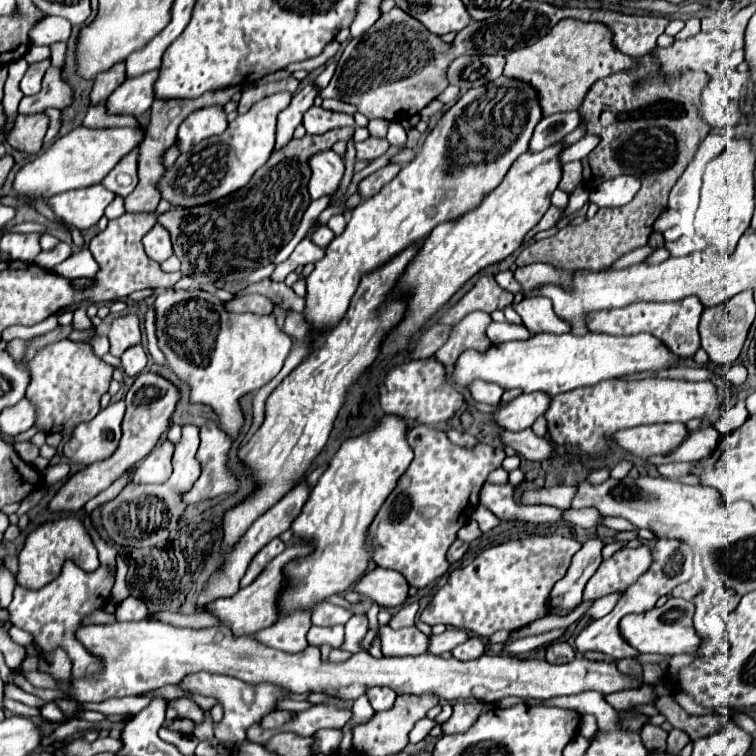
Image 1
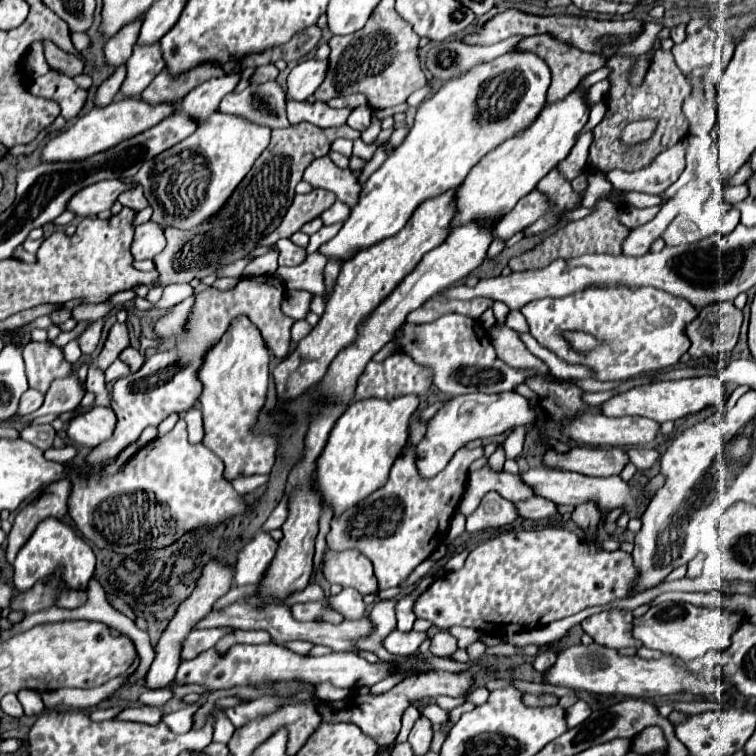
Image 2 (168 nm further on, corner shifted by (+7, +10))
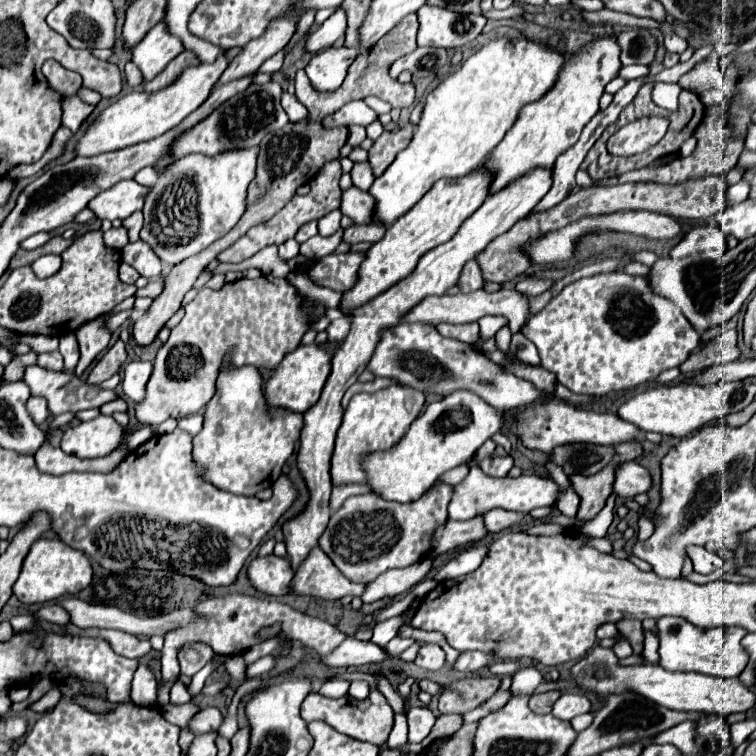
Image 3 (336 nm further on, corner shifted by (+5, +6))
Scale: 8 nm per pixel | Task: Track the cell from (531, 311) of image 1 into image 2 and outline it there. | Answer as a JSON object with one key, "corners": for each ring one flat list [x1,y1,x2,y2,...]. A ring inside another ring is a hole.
{"corners":[[602,286,602,288,584,288,582,292,574,292,570,296,562,298,542,298,526,304,520,310,528,322,530,334,538,340,540,346,554,352,562,362,568,364,582,364,594,372,594,380,610,382,610,380,630,380,644,374,654,374,664,368,670,368,678,364,680,356,690,348,690,340,686,336,686,326,698,316,698,310,688,304,688,300,666,294,664,290,654,288,618,288,618,286],[568,330,580,330,590,332,592,336,598,336,602,344,590,352,590,356,582,356,582,352,574,352,574,348,568,348,566,338,562,332]]}

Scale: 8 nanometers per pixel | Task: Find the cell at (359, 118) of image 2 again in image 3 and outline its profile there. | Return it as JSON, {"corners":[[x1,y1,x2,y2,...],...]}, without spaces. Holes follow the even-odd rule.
{"corners":[[348,126,348,144,360,146,362,140,366,140,366,128,364,126]]}

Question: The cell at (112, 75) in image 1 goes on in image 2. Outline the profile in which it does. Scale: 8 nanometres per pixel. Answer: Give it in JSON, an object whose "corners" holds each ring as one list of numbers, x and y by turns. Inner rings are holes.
{"corners":[[134,20,134,24,126,24,126,28,122,28,122,32,118,32,118,36,112,36,106,42,104,56,106,56,108,64,120,66,132,56,132,48,134,48,134,42,138,40,140,26,142,26,142,20]]}

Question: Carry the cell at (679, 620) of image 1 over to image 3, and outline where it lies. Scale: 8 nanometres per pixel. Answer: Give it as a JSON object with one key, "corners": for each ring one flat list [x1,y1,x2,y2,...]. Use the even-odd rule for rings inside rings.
{"corners":[[662,616,656,622,660,638,660,666,682,672,702,672,722,678,738,676,748,662,748,654,742,650,740,640,746,636,744,628,698,628,680,616]]}

